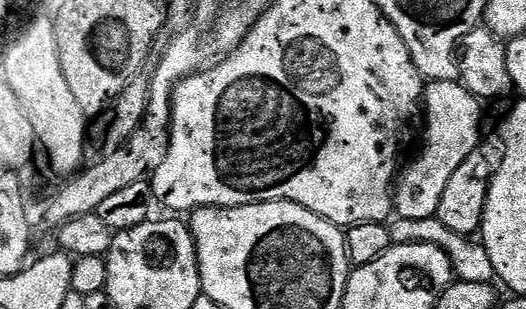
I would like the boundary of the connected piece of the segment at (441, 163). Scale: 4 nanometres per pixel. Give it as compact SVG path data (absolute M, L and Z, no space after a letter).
M460 80L456 81L429 81L425 87L423 98L423 117L425 113L425 146L421 154L410 163L404 166L403 172L396 178L395 192L393 195L393 207L396 216L400 219L427 219L436 217L439 199L443 199L443 191L447 188L447 182L451 175L459 171L463 159L467 155L478 152L481 141L481 105L482 102L467 91Z

